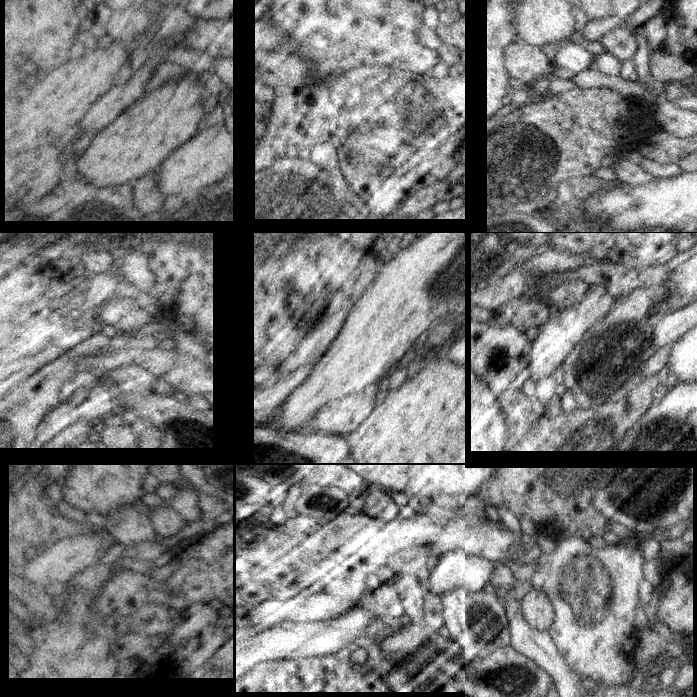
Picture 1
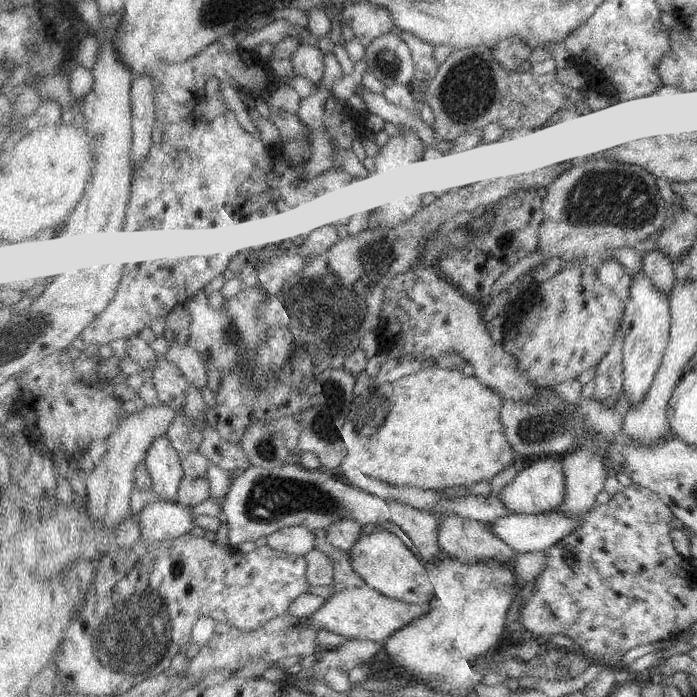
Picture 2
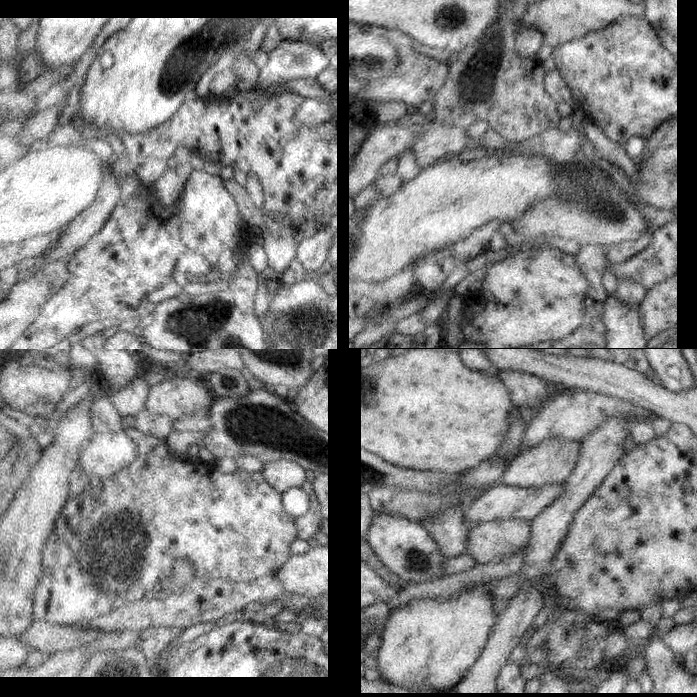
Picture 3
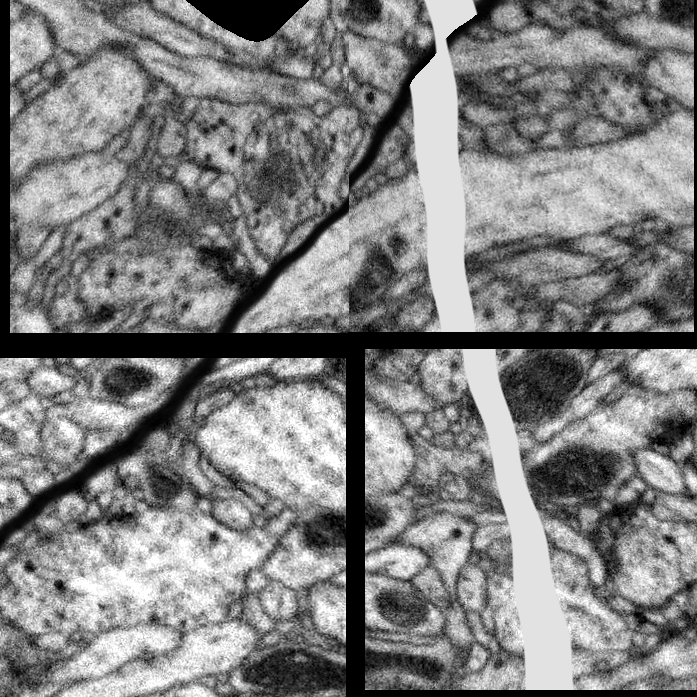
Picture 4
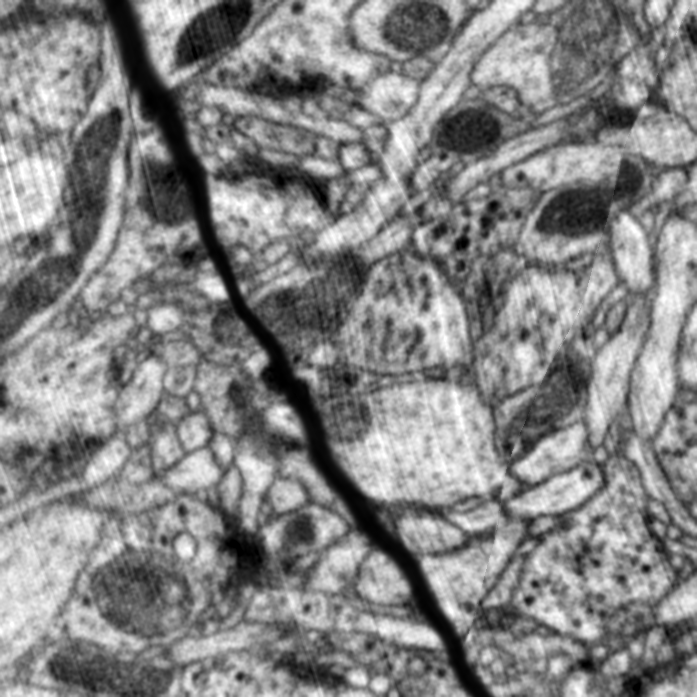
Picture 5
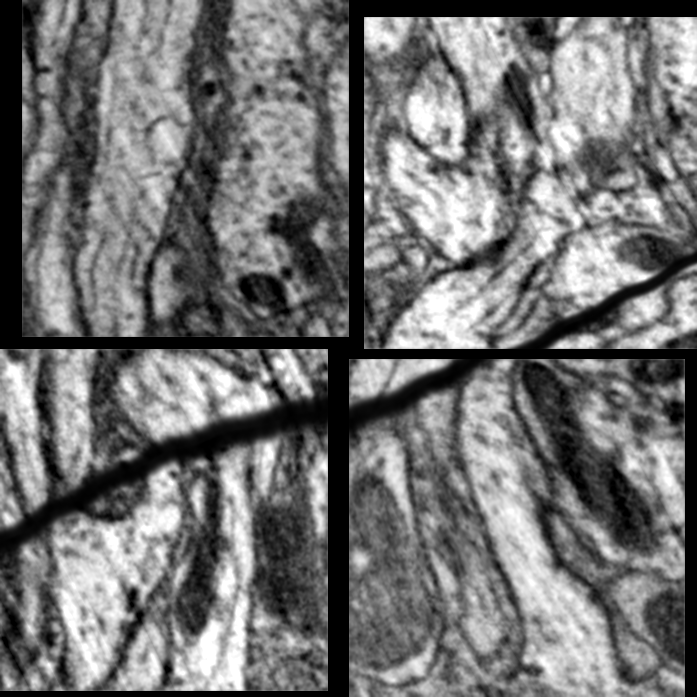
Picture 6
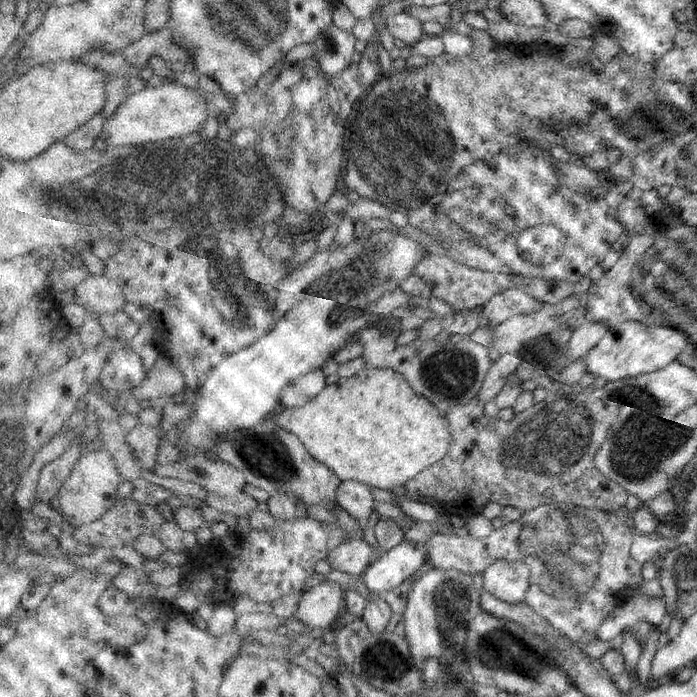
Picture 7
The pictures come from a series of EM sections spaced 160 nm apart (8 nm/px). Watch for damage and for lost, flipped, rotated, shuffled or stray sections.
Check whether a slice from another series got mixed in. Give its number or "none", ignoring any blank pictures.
6

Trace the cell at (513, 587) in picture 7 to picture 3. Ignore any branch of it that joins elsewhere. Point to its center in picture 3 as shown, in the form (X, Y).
(494, 542)

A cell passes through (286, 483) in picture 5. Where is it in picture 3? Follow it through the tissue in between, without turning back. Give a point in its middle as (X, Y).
(285, 475)

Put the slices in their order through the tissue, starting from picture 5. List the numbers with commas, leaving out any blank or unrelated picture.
5, 2, 3, 4, 1, 7

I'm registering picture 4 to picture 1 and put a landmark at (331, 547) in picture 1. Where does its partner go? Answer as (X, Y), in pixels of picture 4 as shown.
(185, 560)

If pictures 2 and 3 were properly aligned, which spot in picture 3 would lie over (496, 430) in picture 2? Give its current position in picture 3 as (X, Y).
(511, 399)

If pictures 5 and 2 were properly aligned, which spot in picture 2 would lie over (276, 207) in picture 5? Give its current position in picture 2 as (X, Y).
(301, 167)

